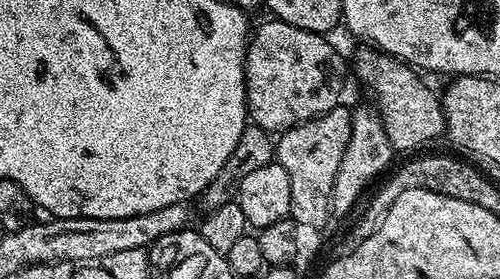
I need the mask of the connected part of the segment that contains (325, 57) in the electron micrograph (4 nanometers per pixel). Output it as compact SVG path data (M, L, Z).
M269 20L253 31L246 48L246 112L253 125L269 132L291 130L339 105L348 78L348 62L334 51L329 37L296 28L287 22Z

